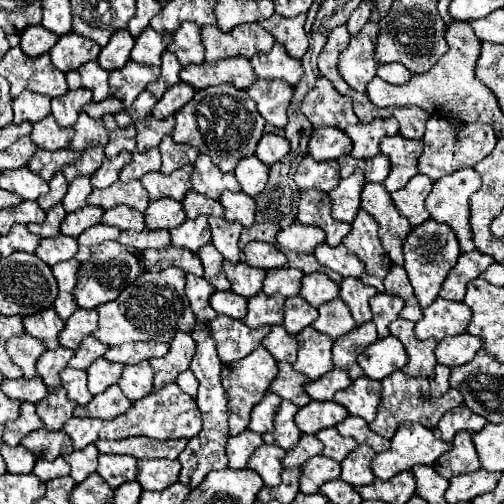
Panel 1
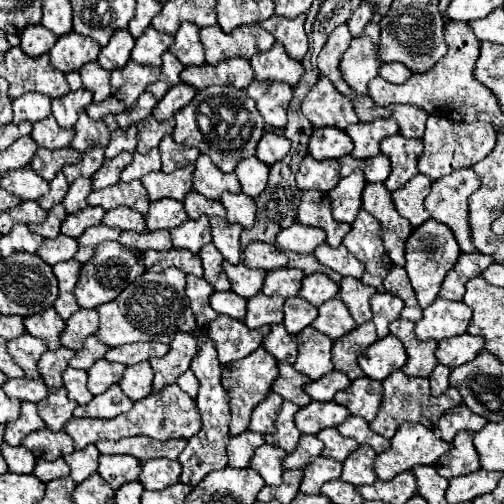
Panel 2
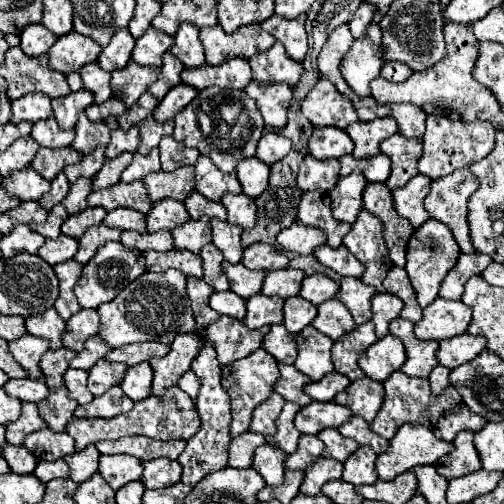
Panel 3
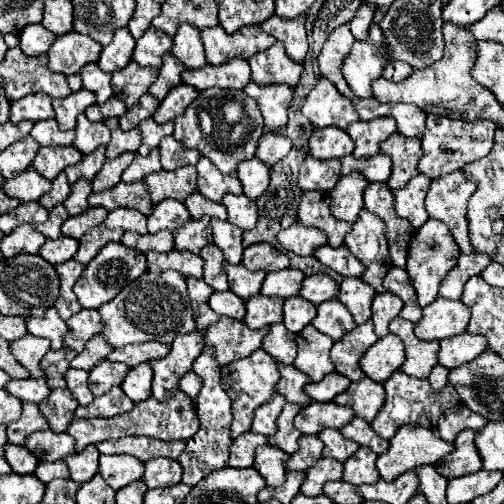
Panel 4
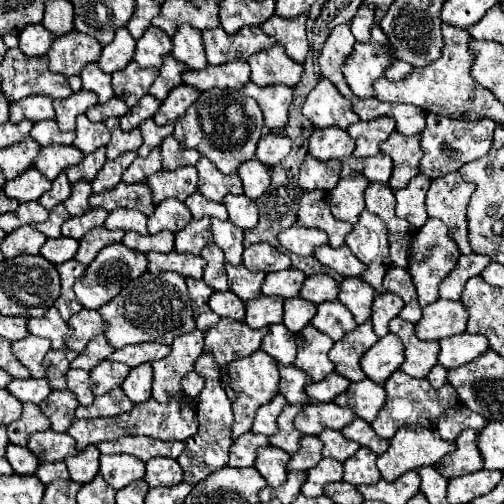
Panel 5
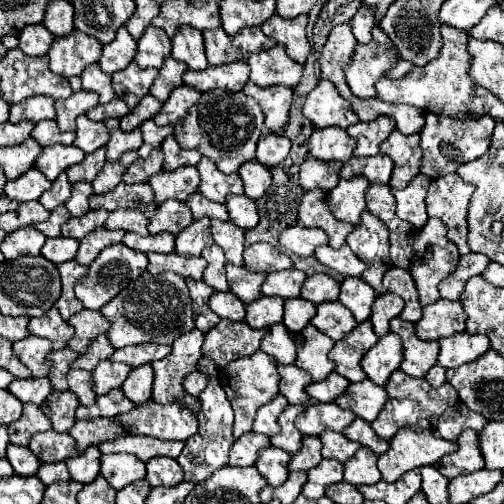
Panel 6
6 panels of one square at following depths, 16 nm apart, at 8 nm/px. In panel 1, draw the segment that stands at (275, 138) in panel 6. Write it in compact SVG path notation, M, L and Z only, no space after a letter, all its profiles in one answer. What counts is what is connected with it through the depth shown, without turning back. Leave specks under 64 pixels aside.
M264 134L258 142L258 148L256 148L256 158L262 160L266 166L272 166L274 162L278 162L280 158L284 158L290 150L290 144L284 136L278 136L278 134Z

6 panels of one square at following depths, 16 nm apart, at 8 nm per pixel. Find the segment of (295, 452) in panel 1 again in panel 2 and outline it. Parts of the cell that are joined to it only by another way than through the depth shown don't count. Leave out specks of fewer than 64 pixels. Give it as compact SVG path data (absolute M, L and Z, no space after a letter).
M300 436L300 442L296 444L296 448L286 454L284 458L284 468L304 468L314 456L320 456L322 452L322 444L316 436Z

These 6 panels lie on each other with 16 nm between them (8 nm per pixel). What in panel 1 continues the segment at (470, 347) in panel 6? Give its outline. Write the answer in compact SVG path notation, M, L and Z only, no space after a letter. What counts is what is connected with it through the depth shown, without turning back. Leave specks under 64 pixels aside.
M464 332L464 334L448 336L442 342L438 342L434 354L436 354L438 364L444 364L448 368L456 368L456 366L470 362L480 348L482 348L482 340Z

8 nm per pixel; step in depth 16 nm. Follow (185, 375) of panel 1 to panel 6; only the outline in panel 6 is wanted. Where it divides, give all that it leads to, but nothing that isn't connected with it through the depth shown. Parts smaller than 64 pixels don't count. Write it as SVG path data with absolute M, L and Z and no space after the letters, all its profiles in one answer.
M190 372L190 374L184 378L184 382L182 382L184 390L186 390L190 396L200 396L200 390L204 388L204 384L206 384L206 380L204 380L204 376L202 376L200 372Z

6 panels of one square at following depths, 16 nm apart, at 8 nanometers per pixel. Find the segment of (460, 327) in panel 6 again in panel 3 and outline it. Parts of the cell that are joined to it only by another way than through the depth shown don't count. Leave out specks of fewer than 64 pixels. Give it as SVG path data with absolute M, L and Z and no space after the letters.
M436 298L434 304L424 308L424 316L416 322L416 336L420 340L444 340L456 334L464 334L472 312L464 302L450 302Z

